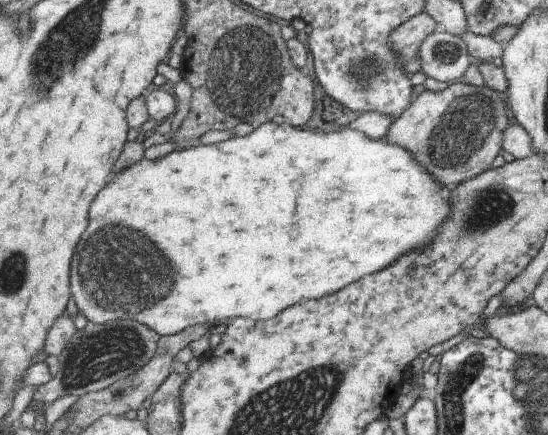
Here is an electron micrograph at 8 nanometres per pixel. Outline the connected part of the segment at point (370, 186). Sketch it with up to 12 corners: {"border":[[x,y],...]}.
{"border":[[401,145],[143,158],[73,297],[161,335],[340,292],[450,216]]}

